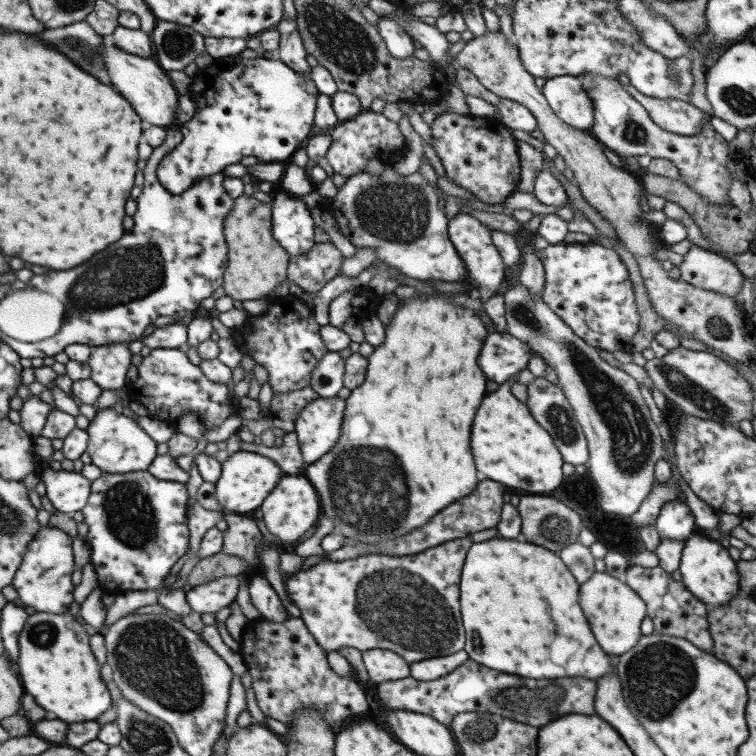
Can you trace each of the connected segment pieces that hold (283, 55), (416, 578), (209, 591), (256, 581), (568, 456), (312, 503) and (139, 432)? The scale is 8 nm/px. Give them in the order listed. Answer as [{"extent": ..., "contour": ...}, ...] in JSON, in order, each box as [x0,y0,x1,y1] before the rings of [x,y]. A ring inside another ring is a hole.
[{"extent":[274,17,311,78],"contour":[[[284,17],[275,28],[279,32],[280,40],[274,56],[296,71],[298,76],[311,78],[311,67],[306,61],[307,52],[297,27],[296,17]]]},{"extent":[286,538,472,663],"contour":[[[462,538],[409,556],[372,554],[344,561],[323,560],[308,570],[287,576],[286,591],[301,612],[299,618],[325,651],[338,651],[344,647],[359,651],[381,648],[400,654],[409,663],[438,658],[464,648],[466,636],[460,618],[458,584],[470,546],[472,540]]]},{"extent":[186,576,240,614],"contour":[[[228,576],[196,586],[186,594],[190,608],[202,614],[215,614],[237,598],[240,576]]]},{"extent":[248,574,289,623],"contour":[[[262,574],[254,577],[248,585],[250,599],[262,619],[274,623],[282,623],[289,618],[286,607],[282,604],[274,588],[264,579]]]},{"extent":[526,377,589,466],"contour":[[[537,377],[532,381],[532,384],[527,385],[527,389],[528,402],[526,406],[532,412],[532,416],[536,418],[536,422],[542,424],[548,430],[548,434],[554,438],[554,444],[560,450],[564,462],[568,462],[568,464],[573,464],[574,466],[586,465],[589,459],[587,438],[562,389],[558,385],[550,383],[545,378]]]},{"extent":[259,474,321,544],"contour":[[[303,474],[285,475],[259,506],[269,532],[288,544],[298,540],[321,516],[321,500],[312,483]]]},{"extent":[87,406,157,474],"contour":[[[117,406],[99,410],[89,422],[87,433],[89,434],[87,452],[91,456],[92,463],[101,468],[104,473],[124,474],[146,471],[157,457],[157,443],[134,419],[124,415]]]}]

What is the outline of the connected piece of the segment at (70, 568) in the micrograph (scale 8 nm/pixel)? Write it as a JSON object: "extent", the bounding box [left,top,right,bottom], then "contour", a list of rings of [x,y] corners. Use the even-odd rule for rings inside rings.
{"extent":[12,526,78,613],"contour":[[[43,526],[28,543],[27,551],[22,559],[22,565],[14,575],[12,585],[18,593],[20,600],[26,606],[33,606],[37,612],[60,613],[69,610],[74,599],[74,584],[72,584],[72,574],[78,568],[74,562],[72,554],[72,537],[58,527]]]}

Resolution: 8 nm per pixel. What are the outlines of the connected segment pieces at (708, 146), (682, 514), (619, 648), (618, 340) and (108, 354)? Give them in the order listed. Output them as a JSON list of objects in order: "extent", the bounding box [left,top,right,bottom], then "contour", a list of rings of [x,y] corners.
[{"extent":[578,72,734,206],"contour":[[[583,72],[578,76],[582,88],[586,90],[591,104],[594,104],[594,127],[592,134],[604,147],[614,151],[619,157],[640,157],[648,155],[651,159],[670,160],[678,167],[681,179],[714,206],[731,204],[728,193],[734,177],[728,169],[731,157],[728,142],[710,123],[704,124],[698,134],[682,136],[662,130],[648,115],[648,112],[634,99],[618,79],[610,79],[601,75]]]},{"extent":[655,498,697,541],"contour":[[[679,498],[662,505],[655,525],[660,538],[683,541],[694,535],[697,527],[690,507]]]},{"extent":[580,572,647,657],"contour":[[[594,572],[594,575],[580,586],[580,606],[590,622],[598,644],[609,655],[617,657],[632,650],[642,636],[640,626],[647,616],[647,606],[642,598],[625,584],[624,579],[606,572]]]},{"extent":[537,242,640,352],"contour":[[[598,242],[560,243],[537,251],[545,270],[541,298],[588,346],[616,352],[632,350],[632,338],[639,330],[640,315],[627,266],[614,250]]]},{"extent":[89,341,132,391],"contour":[[[124,341],[114,344],[95,346],[89,357],[89,365],[91,368],[91,378],[102,390],[119,391],[126,383],[126,372],[130,368],[132,352],[128,345],[130,341]]]}]

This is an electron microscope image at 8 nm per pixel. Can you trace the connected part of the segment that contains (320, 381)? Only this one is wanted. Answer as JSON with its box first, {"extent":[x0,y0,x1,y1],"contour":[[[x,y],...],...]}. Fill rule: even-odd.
{"extent":[311,352,345,397],"contour":[[[329,352],[320,359],[312,370],[311,386],[320,397],[337,396],[342,390],[345,375],[345,362],[338,352]]]}

